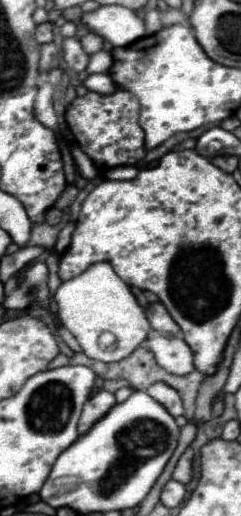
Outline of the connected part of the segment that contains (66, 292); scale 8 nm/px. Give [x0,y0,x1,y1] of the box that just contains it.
[55,263,149,361]

